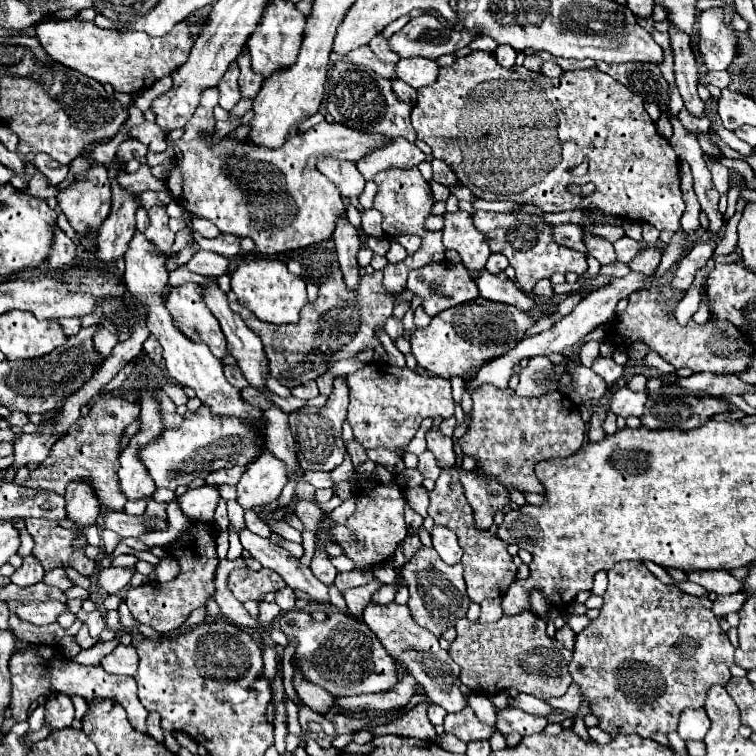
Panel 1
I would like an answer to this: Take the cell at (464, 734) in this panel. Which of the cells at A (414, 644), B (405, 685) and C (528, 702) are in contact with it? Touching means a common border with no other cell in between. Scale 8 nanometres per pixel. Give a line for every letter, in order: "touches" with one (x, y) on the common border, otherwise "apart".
A: touches (457, 711)
B: apart
C: apart

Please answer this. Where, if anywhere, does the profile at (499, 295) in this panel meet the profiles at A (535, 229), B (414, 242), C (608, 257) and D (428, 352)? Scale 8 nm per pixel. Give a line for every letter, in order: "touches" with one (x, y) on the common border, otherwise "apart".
A: touches (521, 288)
B: apart
C: apart
D: touches (506, 304)

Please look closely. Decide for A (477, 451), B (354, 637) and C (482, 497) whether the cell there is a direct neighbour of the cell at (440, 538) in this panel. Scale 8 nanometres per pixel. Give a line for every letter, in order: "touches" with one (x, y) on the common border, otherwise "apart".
A: apart
B: apart
C: apart

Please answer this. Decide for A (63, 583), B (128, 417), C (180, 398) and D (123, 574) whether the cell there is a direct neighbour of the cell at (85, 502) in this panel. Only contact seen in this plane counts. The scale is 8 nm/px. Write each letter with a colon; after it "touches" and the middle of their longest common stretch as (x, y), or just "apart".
A: apart
B: touches (91, 485)
C: apart
D: apart

